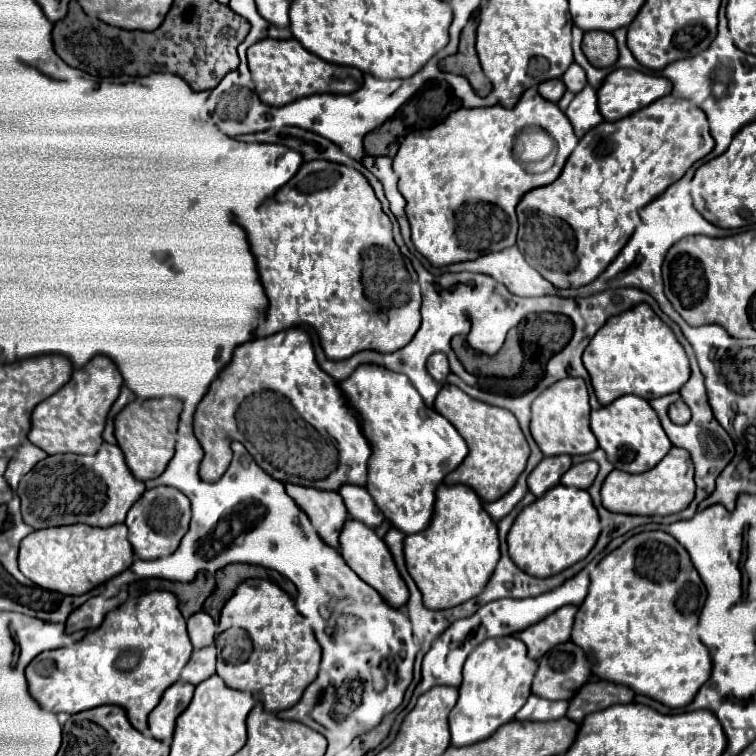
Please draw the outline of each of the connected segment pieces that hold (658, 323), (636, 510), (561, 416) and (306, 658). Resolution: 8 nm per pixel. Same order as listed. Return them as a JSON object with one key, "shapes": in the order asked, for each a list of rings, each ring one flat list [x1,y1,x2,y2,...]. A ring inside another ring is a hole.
{"shapes":[[[646,303,610,317,584,351,584,365,602,405,608,405,628,393,650,401,680,391,690,377,686,351,672,329]],[[672,447,666,457,652,467,650,471,632,475,620,469,614,469,602,483,600,495,602,505,614,513,630,513,630,515,672,515,690,505,694,499,694,467,688,451,680,447]],[[582,377,560,379,534,399,530,433,544,455,586,455,598,447,598,441,590,431,588,391]],[[266,579,242,581,220,612,216,633,226,631,228,627,244,627,256,653,250,653,250,641,248,637,244,637,244,645,248,649,240,653,230,653,232,661,236,659,244,663,228,661,224,667,216,667,216,673,224,679,228,687,252,693,254,699,264,703,264,709,268,711,282,711,292,707,318,675,320,645,314,637,312,627,294,607,290,595,276,583]]]}

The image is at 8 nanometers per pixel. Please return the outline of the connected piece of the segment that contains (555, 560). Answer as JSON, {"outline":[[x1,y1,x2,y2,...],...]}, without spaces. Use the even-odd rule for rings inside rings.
{"outline":[[556,485,534,503,526,505,508,533,508,553,512,561,534,577,552,577,566,567,582,561,600,535,598,511,586,491]]}

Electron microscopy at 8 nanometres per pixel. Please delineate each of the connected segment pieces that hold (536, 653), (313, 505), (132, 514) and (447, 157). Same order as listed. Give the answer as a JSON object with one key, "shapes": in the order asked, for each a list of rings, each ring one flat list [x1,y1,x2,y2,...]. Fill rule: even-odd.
{"shapes":[[[574,605,562,607,562,609,554,611,550,617,538,621,518,633,512,633,512,635,526,643,532,659,540,659,554,645,560,645,570,639,576,611,578,611,578,607,574,607]],[[286,485,286,493,308,513,318,535,330,547,338,547,338,533,348,519,342,497,332,491,304,489,300,485]],[[154,487,142,493,140,501,132,505,126,517,128,527,128,541,134,549,134,555,138,559,160,559,166,555,172,555,184,533,188,531,190,523,190,501,184,493,180,493,174,487]],[[534,87,526,89,520,101,516,103,516,107,512,109,504,109,502,105,494,105,486,109,464,109,462,107,462,109,452,111,436,127,418,129,416,133,408,133,394,157,396,161,392,161,392,167,396,163,398,189,406,199,406,215,412,227,414,247,434,267,444,267,450,263,470,261,470,259,516,245,516,233,518,233,516,205,518,201,522,199,526,191,552,183,560,175,568,155,574,151,576,145,578,145,578,137,574,135,574,129,568,117,560,111,556,103,540,97],[526,125,538,125,546,129,548,133,552,133,552,137,558,143,558,155,556,155,554,165,548,169,548,173,528,173,512,157,514,135]]]}

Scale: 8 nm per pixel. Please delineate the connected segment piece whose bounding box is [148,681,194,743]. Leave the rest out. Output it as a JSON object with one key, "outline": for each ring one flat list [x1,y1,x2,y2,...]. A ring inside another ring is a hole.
{"outline":[[176,681,164,691,160,703,148,715,148,727,154,739,166,743,172,741,174,721,188,707,192,693,194,693,194,685,186,681]]}

